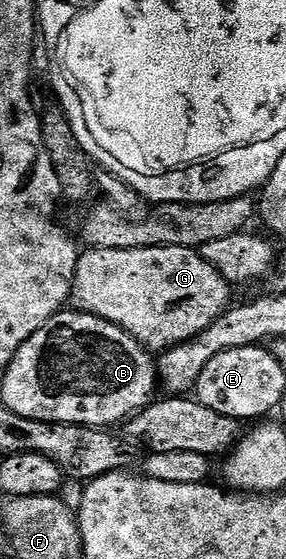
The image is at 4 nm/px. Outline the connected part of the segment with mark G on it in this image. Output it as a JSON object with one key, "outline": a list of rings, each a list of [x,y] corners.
{"outline":[[[87,248],[77,262],[69,300],[78,311],[100,316],[121,326],[121,330],[128,332],[148,352],[162,354],[209,330],[209,326],[213,326],[213,322],[217,322],[217,318],[221,318],[221,314],[232,307],[231,292],[233,288],[227,279],[203,257],[202,251],[193,248]]]}

